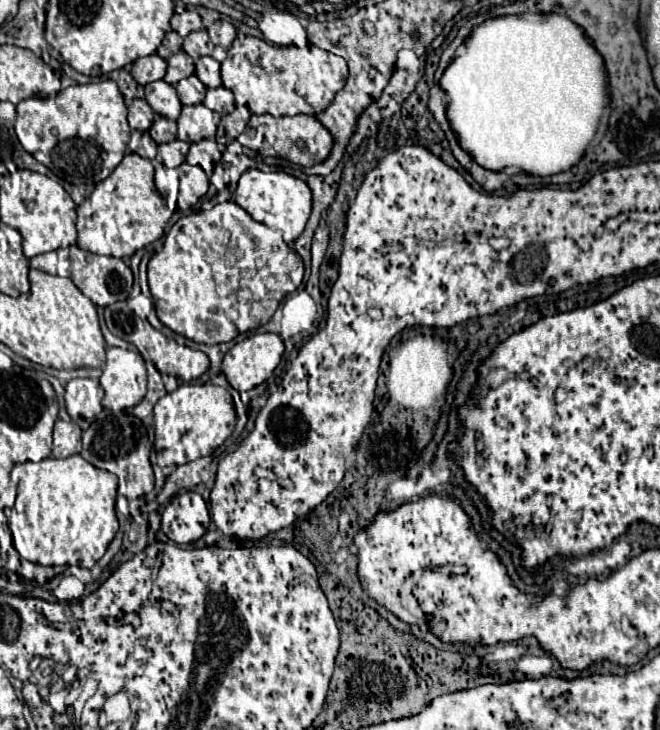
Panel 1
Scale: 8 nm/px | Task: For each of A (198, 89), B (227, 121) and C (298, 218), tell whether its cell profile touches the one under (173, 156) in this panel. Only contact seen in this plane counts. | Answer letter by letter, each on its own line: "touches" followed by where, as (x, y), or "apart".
A: apart
B: apart
C: apart

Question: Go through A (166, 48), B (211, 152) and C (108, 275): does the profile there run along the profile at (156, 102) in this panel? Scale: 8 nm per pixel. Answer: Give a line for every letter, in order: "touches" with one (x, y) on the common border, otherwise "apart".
A: apart
B: apart
C: apart

